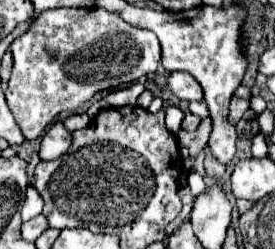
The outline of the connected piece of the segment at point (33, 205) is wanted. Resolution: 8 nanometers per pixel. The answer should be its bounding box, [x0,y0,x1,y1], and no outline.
[22,187,44,221]

